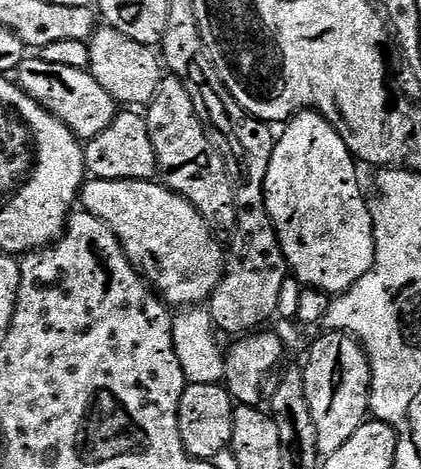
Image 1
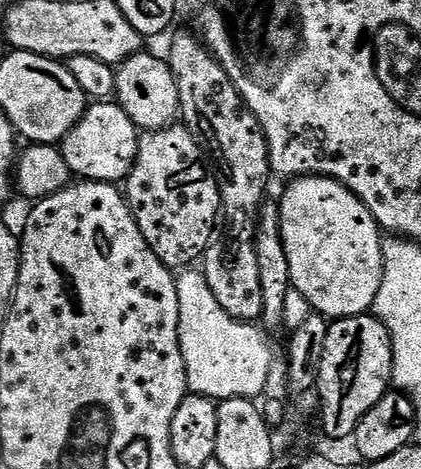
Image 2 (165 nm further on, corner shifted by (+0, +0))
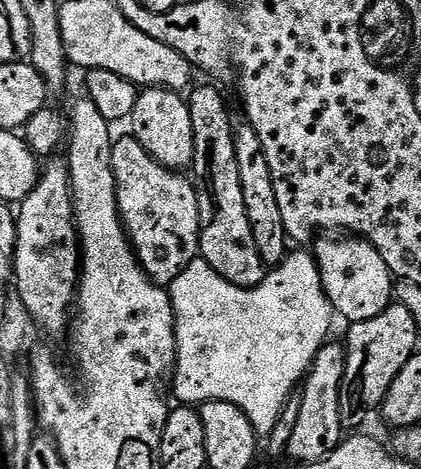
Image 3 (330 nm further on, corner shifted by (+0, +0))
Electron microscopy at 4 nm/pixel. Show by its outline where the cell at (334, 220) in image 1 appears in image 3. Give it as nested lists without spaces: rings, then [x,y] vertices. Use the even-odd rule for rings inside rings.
[[[324,238],[328,240],[317,239],[315,241],[314,255],[316,265],[320,267],[320,277],[322,278],[322,286],[326,290],[326,298],[332,303],[332,311],[337,317],[345,316],[349,325],[358,322],[366,322],[370,318],[378,318],[378,314],[385,312],[389,304],[393,303],[392,284],[394,285],[394,277],[390,269],[386,266],[386,262],[382,258],[382,254],[378,254],[378,250],[370,241],[363,238]]]

